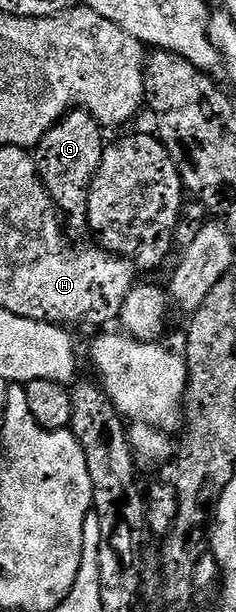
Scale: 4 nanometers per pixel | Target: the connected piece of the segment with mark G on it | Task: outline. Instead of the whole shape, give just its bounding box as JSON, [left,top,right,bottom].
[33,108,105,235]

